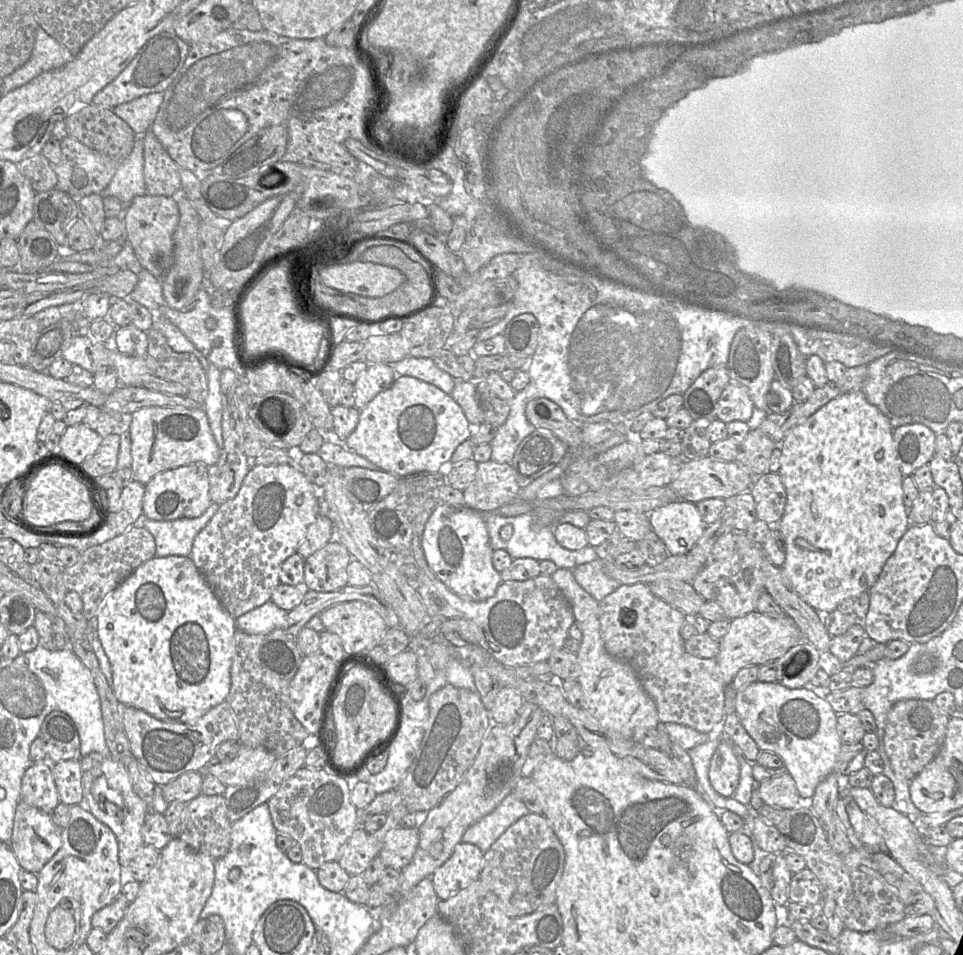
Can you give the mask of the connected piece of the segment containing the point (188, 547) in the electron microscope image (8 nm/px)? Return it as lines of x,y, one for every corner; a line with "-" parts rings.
211,503
197,518
155,521
144,517
143,528
148,530
155,539
155,557
190,557
196,536
217,513
219,507
220,505

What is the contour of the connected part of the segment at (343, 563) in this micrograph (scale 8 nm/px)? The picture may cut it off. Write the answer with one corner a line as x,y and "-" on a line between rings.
332,539
305,559
304,581
308,590
334,592
348,585
347,567
353,560
347,548

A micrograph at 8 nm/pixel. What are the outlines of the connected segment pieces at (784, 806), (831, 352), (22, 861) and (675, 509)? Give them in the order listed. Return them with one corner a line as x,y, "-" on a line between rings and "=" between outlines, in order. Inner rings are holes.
789,773
763,782
759,786
759,796
764,804
782,810
796,809
800,802
795,781
=
787,325
798,350
804,357
819,356
824,363
838,361
847,368
867,366
895,350
858,337
=
20,801
17,805
15,812
13,833
12,839
10,841
10,846
21,869
30,873
38,874
62,846
63,828
64,827
59,827
53,822
50,813
45,813
34,806
=
678,500
654,509
648,514
651,529
664,543
669,555
686,555
702,536
706,525
694,503

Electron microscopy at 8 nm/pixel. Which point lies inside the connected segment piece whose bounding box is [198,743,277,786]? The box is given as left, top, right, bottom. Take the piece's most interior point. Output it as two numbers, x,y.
250,763

